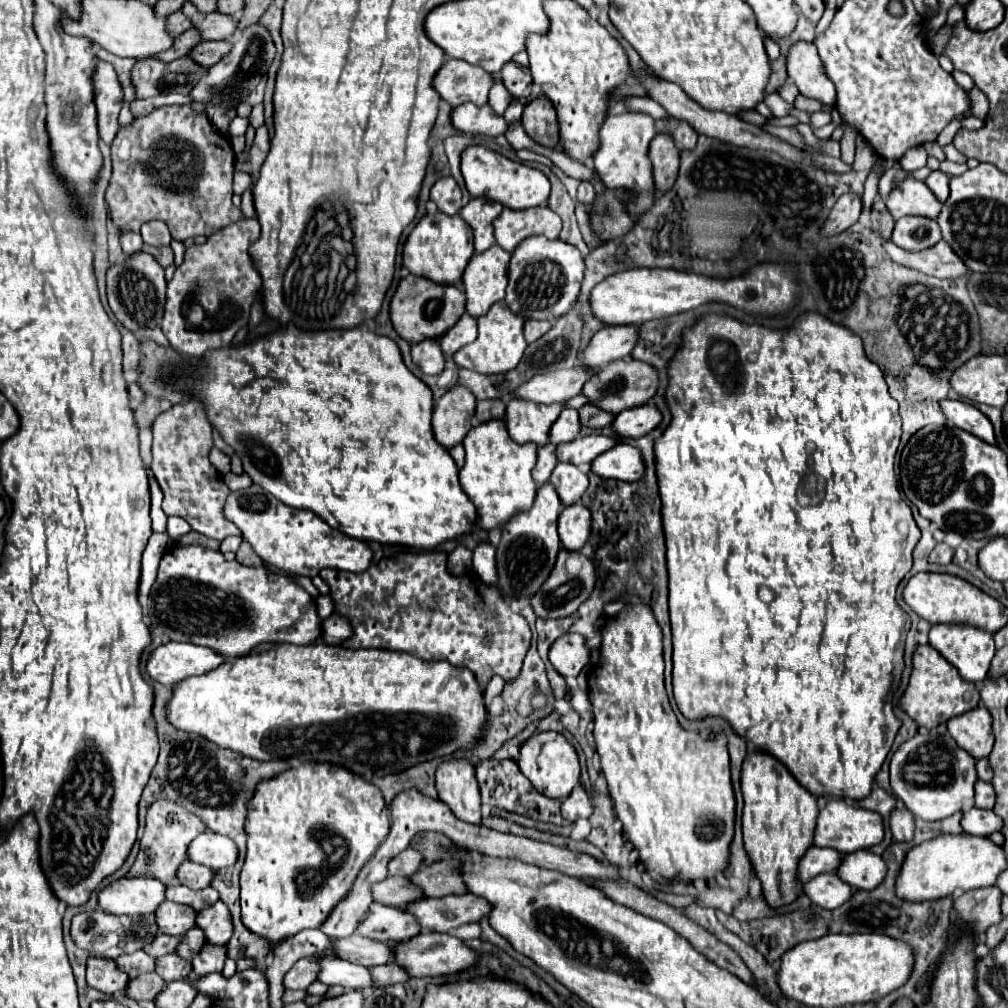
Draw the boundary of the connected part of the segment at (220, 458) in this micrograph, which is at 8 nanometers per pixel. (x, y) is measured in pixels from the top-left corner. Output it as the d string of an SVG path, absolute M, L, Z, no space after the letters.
M212 447L212 451L210 451L210 461L212 461L212 465L216 467L216 471L218 471L220 475L230 473L230 457L224 455L220 449Z

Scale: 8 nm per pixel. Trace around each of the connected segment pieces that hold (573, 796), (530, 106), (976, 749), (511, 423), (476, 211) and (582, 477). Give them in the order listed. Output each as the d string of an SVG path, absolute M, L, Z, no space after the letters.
M578 785L568 797L566 797L566 801L562 803L562 817L564 819L568 819L568 821L576 821L576 819L580 819L580 817L590 817L592 815L592 801L590 801L590 797L588 797L588 793L584 791L584 787L582 785Z
M538 97L530 103L524 105L522 113L522 125L524 131L540 145L546 147L556 147L560 137L558 137L558 123L556 123L556 113L552 107L552 101L546 97Z
M976 707L970 713L952 717L946 725L952 739L974 759L990 755L994 747L994 733L992 733L992 717L984 707Z
M584 395L572 397L568 403L538 405L520 397L512 397L506 407L506 427L516 443L548 443L548 431L564 407L580 409L588 399Z
M472 199L468 205L462 207L460 217L472 227L474 231L474 247L476 253L484 253L492 245L496 245L492 221L502 213L502 205L490 199Z
M560 461L554 467L550 481L556 485L564 507L578 503L582 493L588 489L588 475L580 467L564 463L564 461Z

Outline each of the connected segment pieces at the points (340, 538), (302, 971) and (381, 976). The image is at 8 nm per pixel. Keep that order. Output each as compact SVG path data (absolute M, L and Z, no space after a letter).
M260 485L234 491L228 497L224 513L230 521L234 521L234 525L238 525L242 537L254 547L260 559L292 575L316 577L326 567L362 573L362 569L368 569L372 563L372 549L368 547L368 543L338 533L316 513L282 505L282 501L266 493Z
M330 945L328 949L324 949L322 953L316 953L312 957L304 957L304 959L298 959L294 963L294 967L286 973L284 977L284 987L286 989L306 989L312 981L316 981L316 975L318 975L318 961L324 959L324 957L338 957L338 953L334 951L334 945Z
M380 965L378 969L370 969L370 973L374 973L374 977L378 977L378 981L382 981L382 985L394 985L394 983L406 983L410 979L410 975L400 967L400 965Z

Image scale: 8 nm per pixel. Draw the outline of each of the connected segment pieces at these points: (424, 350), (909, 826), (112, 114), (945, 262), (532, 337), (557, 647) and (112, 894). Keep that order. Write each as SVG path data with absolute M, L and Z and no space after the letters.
M424 339L412 345L412 361L426 375L438 375L444 369L444 355L438 339Z
M894 809L890 815L890 829L896 841L912 841L914 839L914 815L906 809Z
M98 61L96 75L94 75L94 91L96 91L96 109L98 109L98 129L100 139L110 145L116 137L120 125L118 125L118 113L122 109L122 87L118 81L118 75L114 67L106 61Z
M886 241L886 251L892 257L892 261L922 271L926 275L938 277L938 279L958 279L970 269L964 265L964 261L950 249L946 241L940 241L934 245L934 249L926 249L926 253L906 253L904 249L898 249L892 241Z
M526 319L524 321L524 339L526 343L534 343L540 339L546 331L550 331L552 323L550 321L536 321L536 319Z
M564 633L552 643L550 663L562 677L578 677L588 661L590 649L586 647L586 637L578 633Z
M124 877L98 893L98 905L112 915L150 915L166 901L166 885L154 877Z

